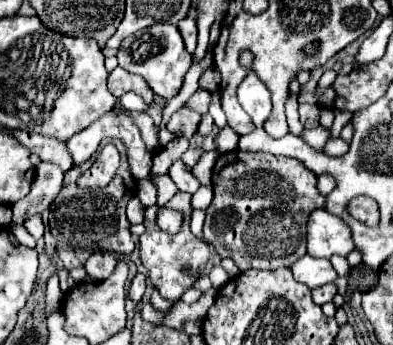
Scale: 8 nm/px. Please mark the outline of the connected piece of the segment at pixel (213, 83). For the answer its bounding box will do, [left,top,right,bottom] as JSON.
[200,67,220,91]

